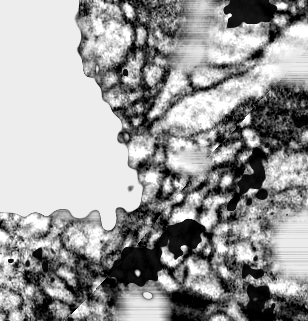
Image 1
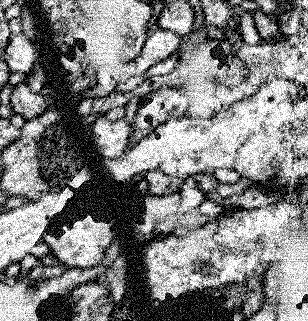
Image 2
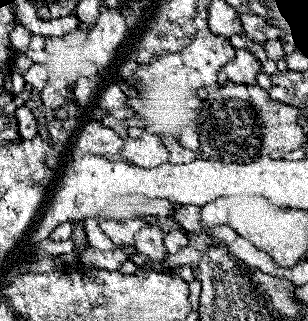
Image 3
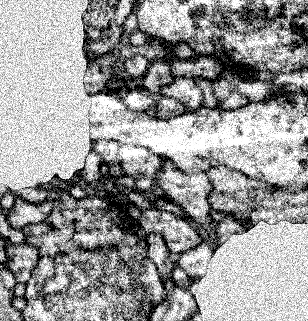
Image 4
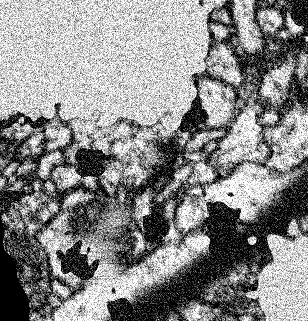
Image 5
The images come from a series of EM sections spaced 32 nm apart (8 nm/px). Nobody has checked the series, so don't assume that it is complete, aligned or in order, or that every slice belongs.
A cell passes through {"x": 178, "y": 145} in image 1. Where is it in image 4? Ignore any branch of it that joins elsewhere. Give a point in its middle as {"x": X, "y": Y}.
{"x": 138, "y": 162}

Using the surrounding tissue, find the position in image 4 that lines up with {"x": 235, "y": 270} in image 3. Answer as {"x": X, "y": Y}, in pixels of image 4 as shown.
{"x": 88, "y": 24}

